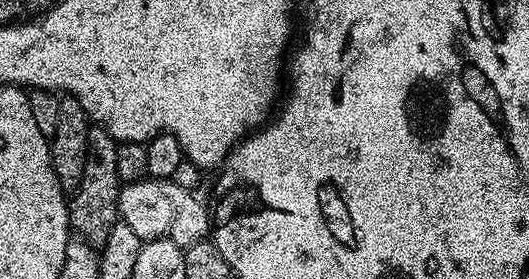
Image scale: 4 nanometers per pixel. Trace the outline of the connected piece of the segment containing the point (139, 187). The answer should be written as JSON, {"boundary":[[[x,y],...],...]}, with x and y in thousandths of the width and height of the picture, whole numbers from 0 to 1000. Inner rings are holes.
{"boundary":[[[268,638],[234,656],[225,677],[225,781],[250,817],[265,867],[280,860],[325,860],[336,889],[352,896],[374,860],[393,857],[403,817],[395,746],[382,731],[365,692],[329,642],[289,645]]]}

